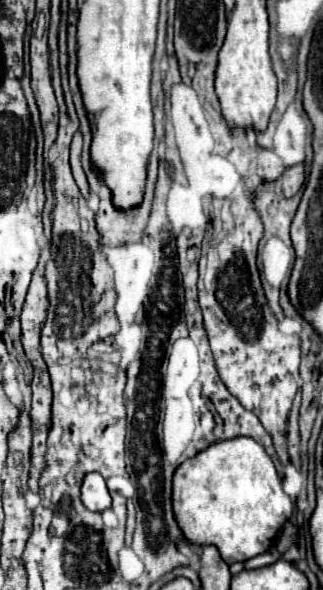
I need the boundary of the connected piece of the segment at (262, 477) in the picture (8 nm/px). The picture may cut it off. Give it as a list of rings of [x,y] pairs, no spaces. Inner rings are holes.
[[[236,436],[210,444],[176,468],[172,478],[172,510],[176,510],[176,522],[180,522],[180,530],[188,542],[198,546],[212,544],[226,564],[234,564],[268,552],[282,526],[294,514],[294,504],[284,494],[282,480],[266,450],[248,436]]]

